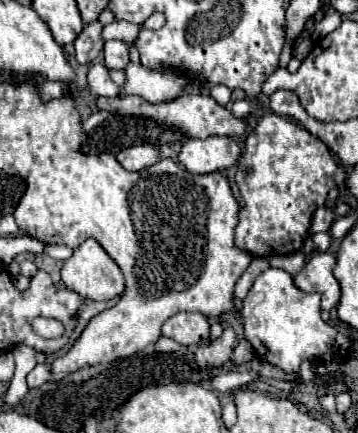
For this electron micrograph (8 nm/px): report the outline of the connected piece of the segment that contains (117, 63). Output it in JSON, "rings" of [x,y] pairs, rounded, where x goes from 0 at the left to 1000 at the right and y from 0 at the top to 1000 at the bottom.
{"rings":[[[302,95],[291,104],[291,150],[302,159],[346,159],[358,150],[358,104],[341,95]]]}

